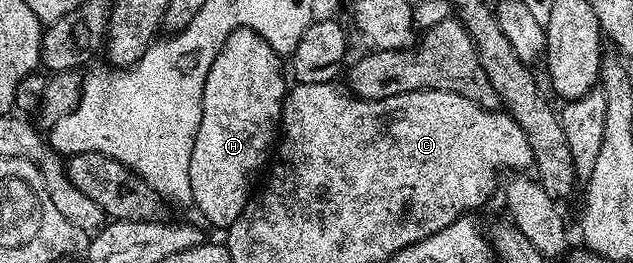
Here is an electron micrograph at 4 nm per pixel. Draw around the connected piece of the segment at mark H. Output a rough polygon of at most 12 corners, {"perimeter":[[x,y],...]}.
{"perimeter":[[258,32],[203,85],[192,206],[232,228],[270,162],[287,90]]}

